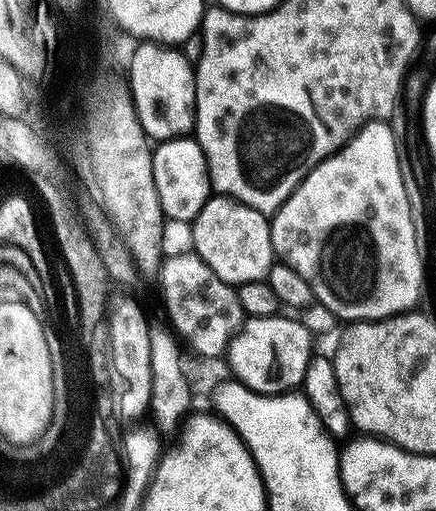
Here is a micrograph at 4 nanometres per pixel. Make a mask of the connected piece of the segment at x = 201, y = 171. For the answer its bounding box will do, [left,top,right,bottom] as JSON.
[152,136,212,222]

